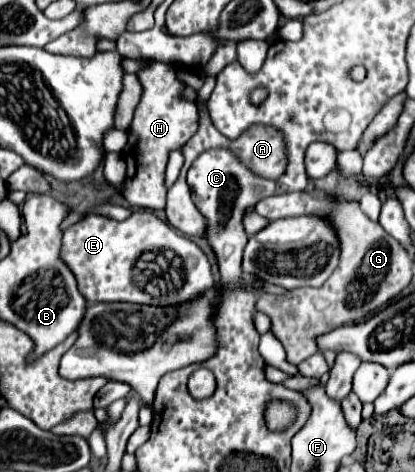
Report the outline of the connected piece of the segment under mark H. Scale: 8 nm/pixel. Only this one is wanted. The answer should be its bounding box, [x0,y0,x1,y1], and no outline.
[122,60,198,210]

